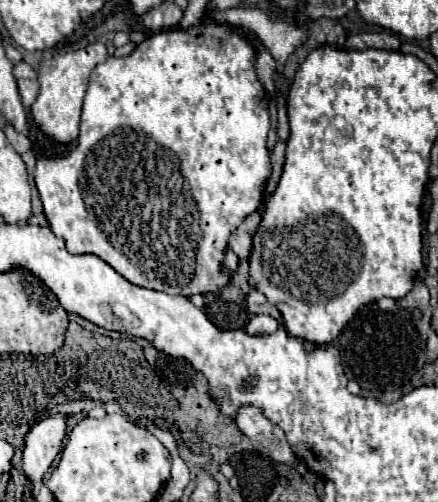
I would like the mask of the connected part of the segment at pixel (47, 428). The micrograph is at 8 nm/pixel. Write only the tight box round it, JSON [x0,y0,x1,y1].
[22,413,68,481]

